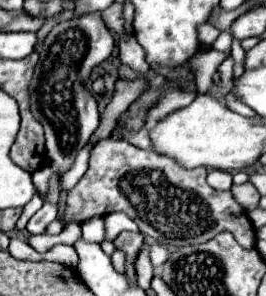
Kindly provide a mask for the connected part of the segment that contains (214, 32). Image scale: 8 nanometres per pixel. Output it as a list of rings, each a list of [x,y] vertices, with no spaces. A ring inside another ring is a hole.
[[[205,22],[203,26],[199,26],[199,42],[201,42],[203,46],[211,46],[213,40],[215,40],[219,34],[221,34],[221,32],[219,32],[215,26],[211,26],[209,22]]]

